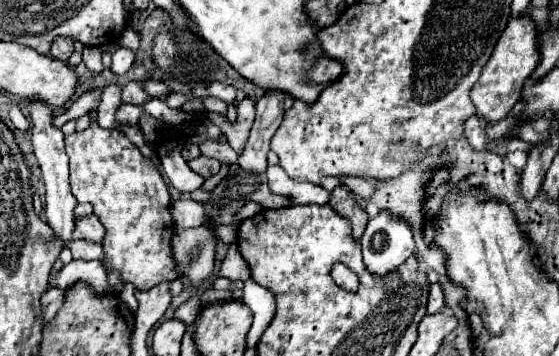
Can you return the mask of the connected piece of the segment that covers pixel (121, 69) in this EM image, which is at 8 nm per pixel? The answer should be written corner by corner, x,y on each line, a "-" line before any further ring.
118,47
116,53
112,55
112,67
110,67
110,69
112,69
116,75
122,75
122,73
126,73
126,71
132,67
132,63
134,63
134,53
132,53
130,49

